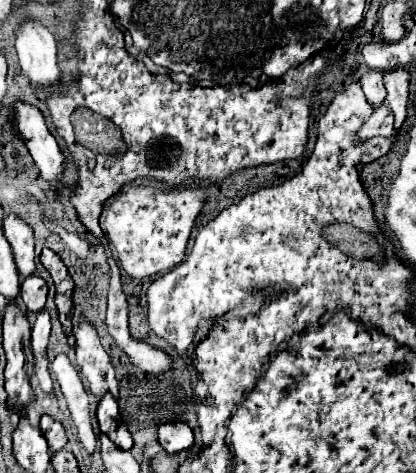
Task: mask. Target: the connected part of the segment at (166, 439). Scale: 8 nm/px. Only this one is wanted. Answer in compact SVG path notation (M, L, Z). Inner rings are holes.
M174 422L174 424L162 424L158 428L158 442L162 444L162 448L170 454L180 452L184 448L188 448L194 442L194 432L188 424L184 422Z

